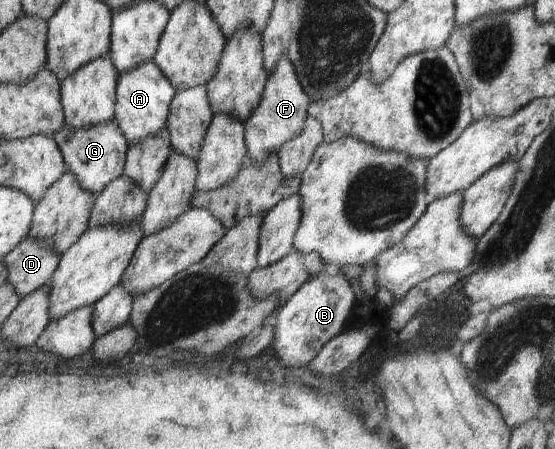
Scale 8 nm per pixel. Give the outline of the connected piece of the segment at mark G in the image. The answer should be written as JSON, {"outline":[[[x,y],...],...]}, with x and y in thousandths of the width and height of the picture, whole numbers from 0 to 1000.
{"outline":[[[195,269],[187,278],[166,278],[159,287],[133,287],[121,274],[101,296],[101,318],[108,325],[123,376],[137,390],[141,408],[166,425],[169,434],[180,434],[202,403],[216,399],[225,388],[229,372],[229,341],[234,332],[231,310],[216,292],[211,269]]]}

